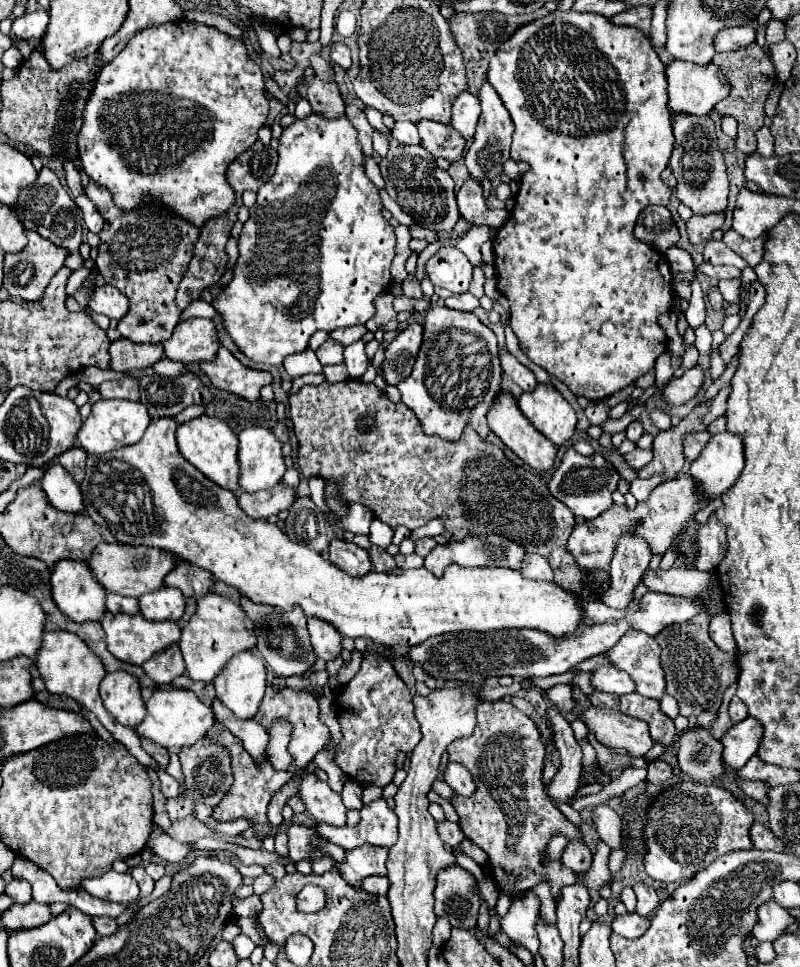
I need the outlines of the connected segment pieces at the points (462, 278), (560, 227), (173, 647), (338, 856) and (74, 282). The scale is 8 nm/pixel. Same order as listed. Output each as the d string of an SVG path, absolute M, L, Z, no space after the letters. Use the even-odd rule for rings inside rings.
M446 246L426 262L426 274L434 286L462 294L472 280L472 264L458 248Z
M550 12L544 18L532 20L520 26L492 56L488 68L488 80L494 90L500 94L506 110L512 116L516 126L512 136L510 158L516 162L526 162L530 168L520 178L520 190L516 194L516 206L510 212L504 226L498 228L494 238L494 268L498 280L498 292L510 302L510 326L520 342L520 350L540 368L544 368L550 376L566 384L572 394L584 396L588 400L604 400L614 392L626 388L630 382L638 380L650 368L654 368L656 358L668 348L668 336L664 334L658 318L662 314L672 312L674 304L674 288L672 288L672 272L666 258L648 248L648 244L636 240L632 236L638 214L646 206L666 206L672 198L672 190L660 180L662 170L668 166L674 134L672 134L672 116L668 112L668 94L666 94L666 76L664 64L660 62L654 46L648 36L632 26L612 24L606 16L590 14L590 12ZM640 174L646 178L640 182Z
M170 644L164 652L148 658L148 662L144 662L142 668L158 686L170 684L176 676L184 674L184 660L178 644Z
M292 824L288 828L288 848L290 848L290 860L292 862L300 862L300 860L312 860L314 852L322 852L332 856L336 862L344 860L344 850L338 848L336 844L328 844L322 838L318 838L316 834L312 836L312 830L308 826L300 826L300 824Z
M81 267L80 269L72 272L66 285L66 293L68 294L68 297L72 297L74 295L90 273L91 270L86 267Z

